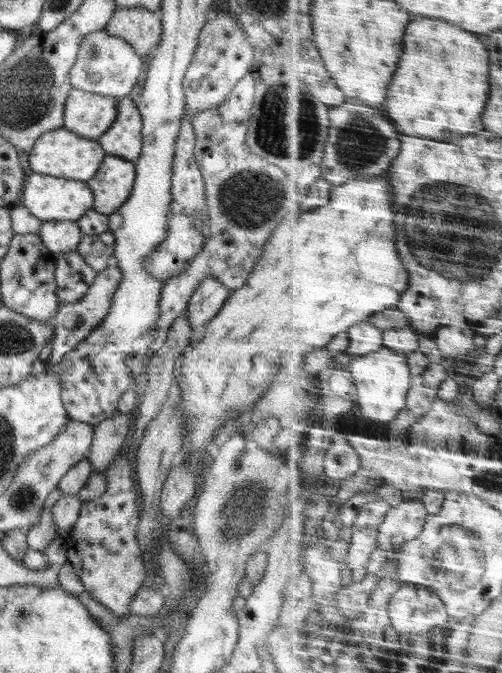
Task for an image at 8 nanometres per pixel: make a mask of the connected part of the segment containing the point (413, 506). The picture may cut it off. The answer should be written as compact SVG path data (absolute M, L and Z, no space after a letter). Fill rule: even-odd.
M410 499L393 508L379 528L379 546L401 550L407 542L418 538L427 518L432 516L425 506L422 499Z

